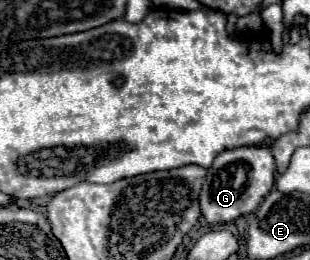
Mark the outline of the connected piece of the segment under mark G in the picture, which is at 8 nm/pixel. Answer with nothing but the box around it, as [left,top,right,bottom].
[200,138,274,224]

